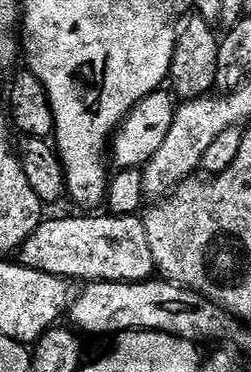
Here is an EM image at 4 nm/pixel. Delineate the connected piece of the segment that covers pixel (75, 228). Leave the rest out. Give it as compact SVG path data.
M102 212L98 218L49 218L42 221L39 228L22 244L19 251L20 265L47 272L66 280L82 278L82 283L90 282L143 282L155 274L151 244L147 244L147 228L140 217L132 214L111 214Z

